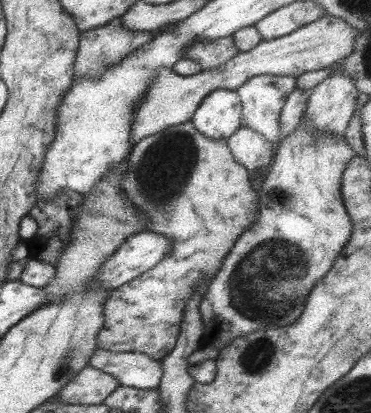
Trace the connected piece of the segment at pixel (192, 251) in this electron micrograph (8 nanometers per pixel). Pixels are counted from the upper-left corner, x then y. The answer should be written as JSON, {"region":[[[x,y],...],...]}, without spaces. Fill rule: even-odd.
{"region":[[[190,121],[167,127],[132,145],[128,169],[119,181],[126,199],[146,220],[146,230],[170,240],[167,252],[153,268],[132,281],[108,291],[97,348],[109,352],[138,352],[161,360],[173,347],[179,334],[184,306],[199,281],[211,280],[235,239],[247,230],[258,214],[258,194],[251,189],[250,172],[230,153],[226,141],[203,136]]]}

